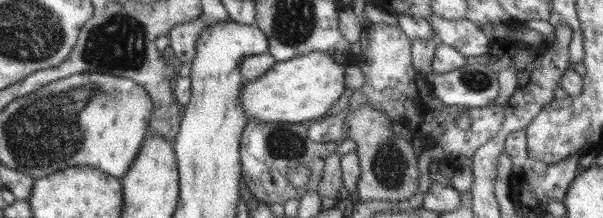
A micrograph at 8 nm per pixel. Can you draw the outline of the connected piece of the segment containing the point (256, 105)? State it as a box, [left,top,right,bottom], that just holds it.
[240,51,348,124]

